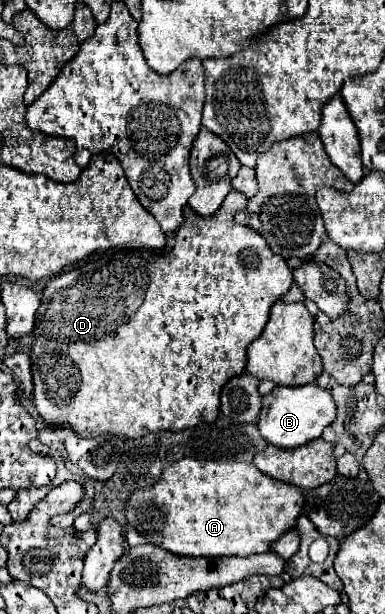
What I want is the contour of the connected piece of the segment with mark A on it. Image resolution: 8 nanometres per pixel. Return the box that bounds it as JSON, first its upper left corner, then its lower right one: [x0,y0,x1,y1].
[126,457,304,557]

